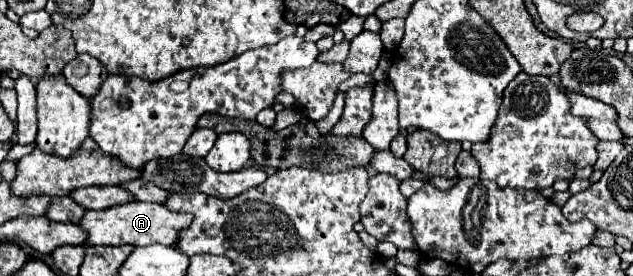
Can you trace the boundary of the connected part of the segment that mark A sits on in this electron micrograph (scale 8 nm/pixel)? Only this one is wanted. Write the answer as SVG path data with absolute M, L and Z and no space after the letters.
M130 202L122 206L112 206L110 210L88 210L80 222L80 226L88 232L86 246L102 244L102 246L122 246L122 244L132 244L132 246L148 246L148 244L164 244L174 248L180 230L188 228L192 224L192 214L182 214L182 212L172 212L162 204L152 204L152 202Z

